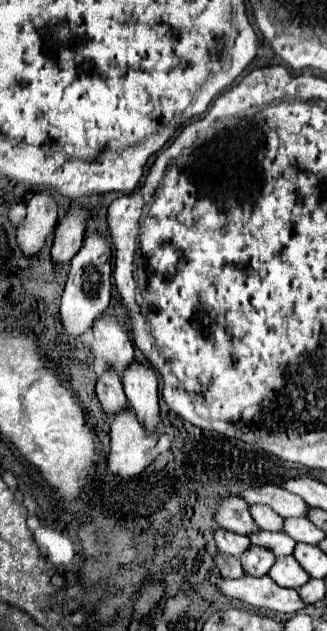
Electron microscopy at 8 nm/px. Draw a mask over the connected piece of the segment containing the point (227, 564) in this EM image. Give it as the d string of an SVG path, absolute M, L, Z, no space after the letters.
M216 553L214 563L216 563L216 567L218 567L218 571L220 571L220 575L222 575L222 577L236 579L236 577L242 577L242 575L244 575L244 571L242 571L242 565L240 565L238 557Z

